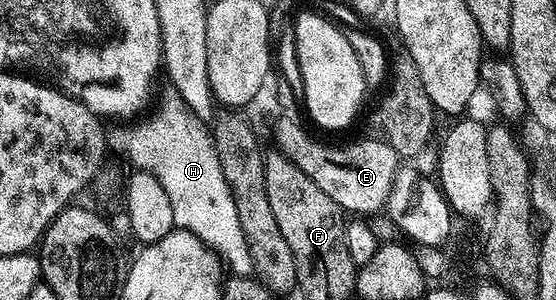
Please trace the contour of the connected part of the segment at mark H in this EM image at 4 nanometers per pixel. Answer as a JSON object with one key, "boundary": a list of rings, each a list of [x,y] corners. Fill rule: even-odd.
{"boundary":[[[177,102],[173,106],[163,107],[147,122],[140,122],[133,124],[138,126],[133,126],[130,130],[110,129],[107,134],[108,141],[118,142],[125,149],[126,156],[134,162],[132,165],[136,169],[151,172],[159,180],[159,184],[163,184],[163,190],[171,199],[171,216],[176,229],[199,236],[199,240],[203,240],[203,244],[208,246],[228,269],[229,266],[233,269],[230,271],[234,275],[252,275],[254,267],[251,248],[245,239],[243,226],[239,222],[239,212],[236,210],[232,190],[224,178],[210,127],[199,120],[198,116],[193,115],[187,107]]]}

